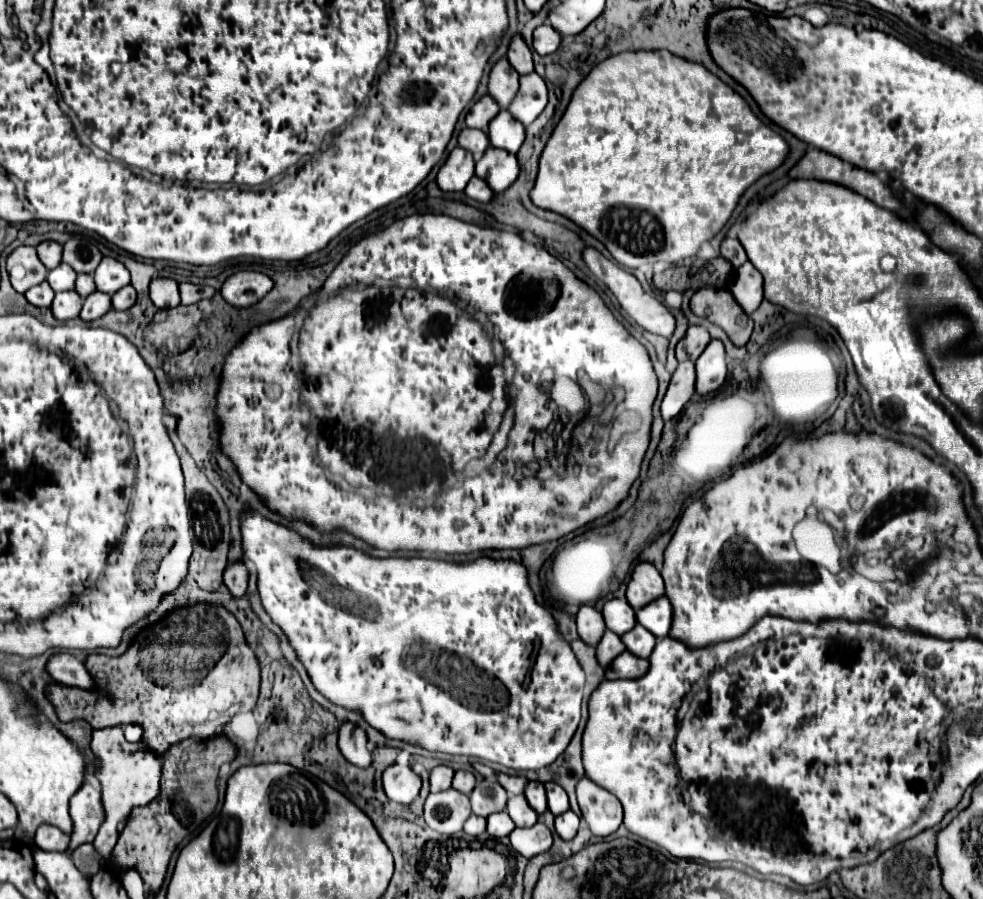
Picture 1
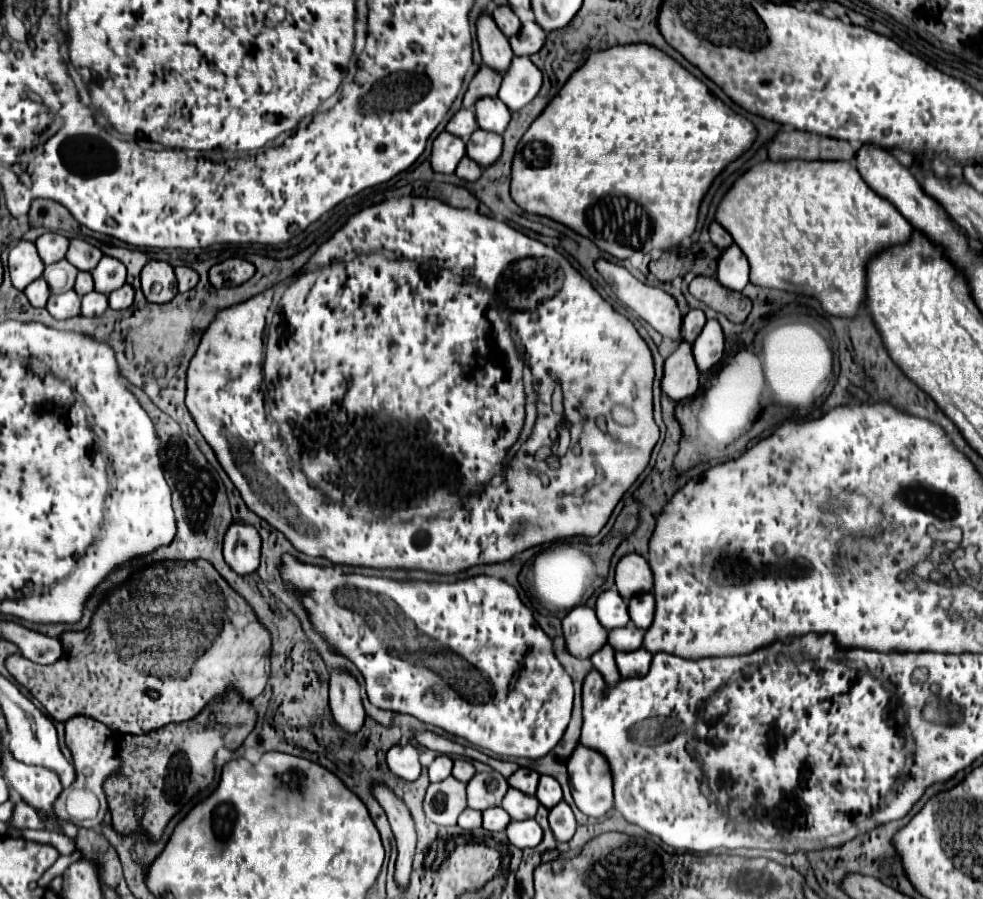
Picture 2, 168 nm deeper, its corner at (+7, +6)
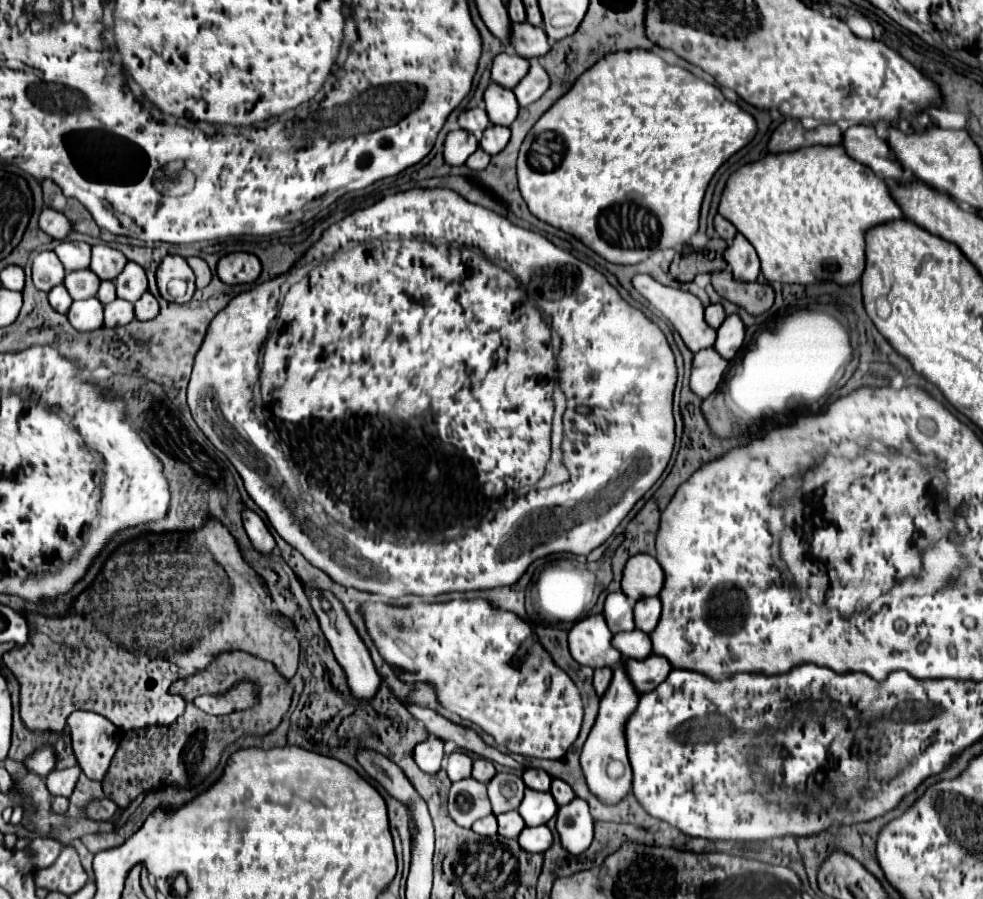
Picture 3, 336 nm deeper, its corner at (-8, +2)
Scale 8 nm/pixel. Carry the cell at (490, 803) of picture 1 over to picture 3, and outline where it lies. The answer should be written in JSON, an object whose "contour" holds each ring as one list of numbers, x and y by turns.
{"contour":[[500,772,488,782,488,798,492,802,494,814,516,810,524,796,524,782,520,776,510,772]]}

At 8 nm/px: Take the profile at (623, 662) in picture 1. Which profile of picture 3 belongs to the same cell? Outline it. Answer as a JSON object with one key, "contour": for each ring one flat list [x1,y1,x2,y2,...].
{"contour":[[650,654,648,658,624,660,624,670,638,694,646,694,648,690,654,690,664,678,670,674,672,666,664,656]]}

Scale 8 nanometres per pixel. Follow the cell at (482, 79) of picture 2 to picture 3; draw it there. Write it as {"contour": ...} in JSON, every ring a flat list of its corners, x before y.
{"contour":[[502,52,494,58,492,64,492,80,502,84,504,88,514,88,528,72,530,62,526,58,520,58,514,52]]}

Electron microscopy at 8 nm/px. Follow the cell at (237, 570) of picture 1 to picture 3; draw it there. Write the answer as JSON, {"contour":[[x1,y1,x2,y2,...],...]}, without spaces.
{"contour":[[242,508,242,524,244,524,244,530,248,534,248,538,252,540,252,544,256,544,256,548,262,552,262,554,270,554,274,548,276,548,276,542,268,530,268,526,264,524,264,520,248,510,248,508]]}

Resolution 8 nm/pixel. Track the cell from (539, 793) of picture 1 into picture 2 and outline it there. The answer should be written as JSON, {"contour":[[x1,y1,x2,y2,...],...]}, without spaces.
{"contour":[[519,768,507,782,511,788,517,788,527,796,535,796,535,790,539,784,539,774,531,768]]}

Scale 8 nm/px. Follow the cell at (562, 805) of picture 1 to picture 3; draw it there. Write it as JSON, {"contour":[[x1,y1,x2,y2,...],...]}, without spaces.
{"contour":[[554,778,554,780,552,780,550,794,554,796,554,800,556,800,556,804,558,804,558,806,568,804,568,802,576,796,576,794,574,794,574,790,572,790,564,780,558,780,558,778]]}

